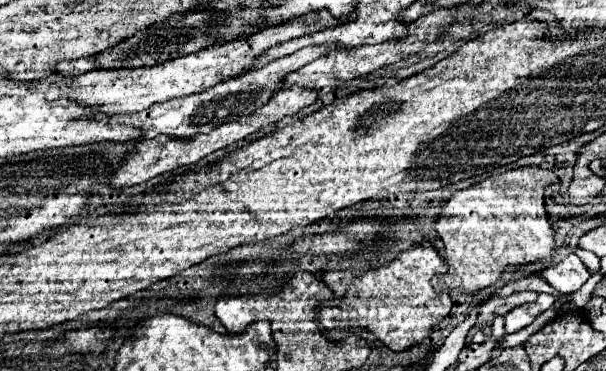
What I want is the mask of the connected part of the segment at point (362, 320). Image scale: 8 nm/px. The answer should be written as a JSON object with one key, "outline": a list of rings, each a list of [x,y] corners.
{"outline":[[[428,242],[426,246],[414,244],[402,250],[392,262],[370,268],[368,272],[356,276],[346,290],[346,296],[340,298],[340,306],[354,312],[354,326],[374,332],[384,346],[400,352],[422,342],[428,336],[430,328],[438,324],[440,318],[446,318],[450,314],[450,294],[438,294],[430,284],[430,278],[442,272],[448,272],[448,268],[436,248]]]}

